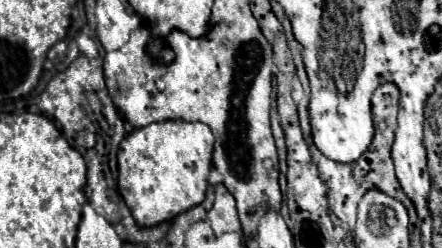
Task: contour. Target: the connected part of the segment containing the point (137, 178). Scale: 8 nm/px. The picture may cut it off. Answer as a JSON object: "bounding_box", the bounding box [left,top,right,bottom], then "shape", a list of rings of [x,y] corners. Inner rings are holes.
{"bounding_box":[118,121,214,227],"shape":[[[162,121],[134,129],[118,149],[118,191],[138,227],[156,227],[200,205],[212,169],[214,135],[204,123]]]}

